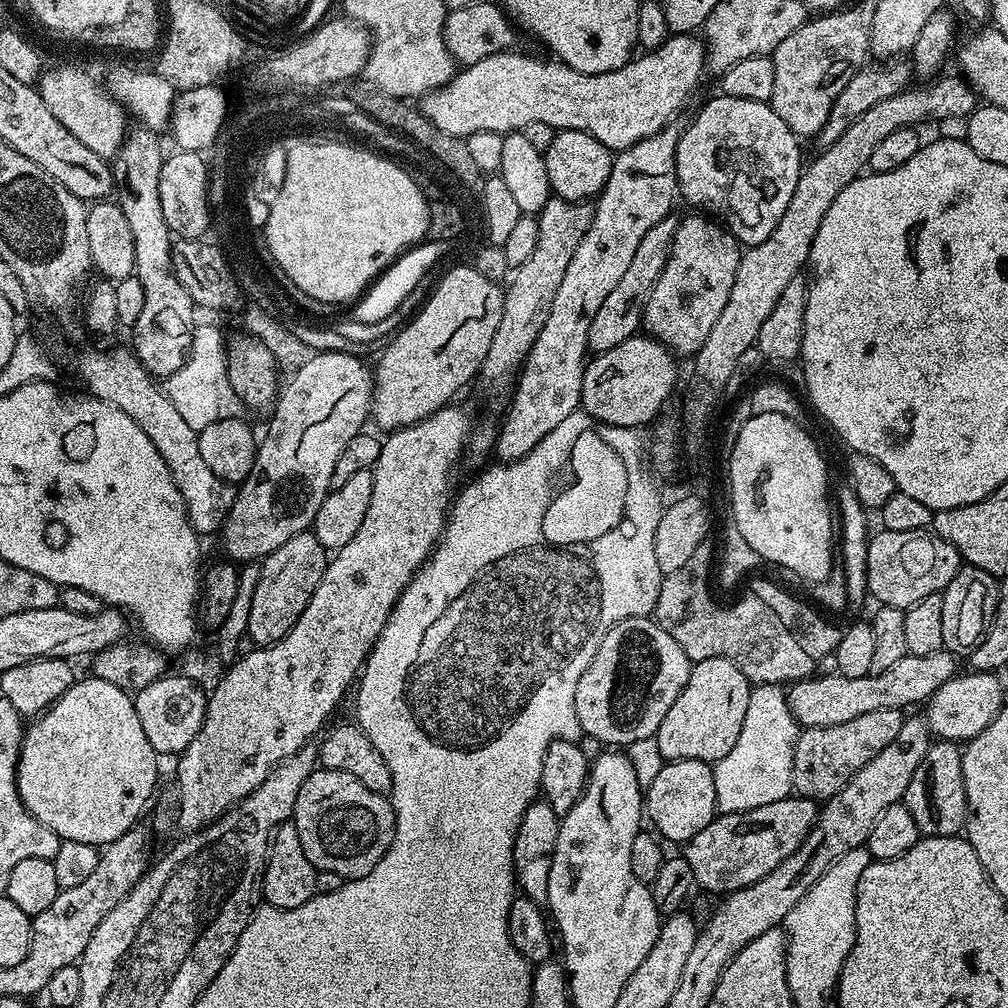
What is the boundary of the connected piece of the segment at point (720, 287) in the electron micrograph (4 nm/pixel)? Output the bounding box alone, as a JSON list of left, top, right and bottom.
[642,214,742,357]

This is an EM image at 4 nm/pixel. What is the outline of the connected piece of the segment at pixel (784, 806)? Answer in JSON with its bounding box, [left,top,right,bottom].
[682,794,817,894]

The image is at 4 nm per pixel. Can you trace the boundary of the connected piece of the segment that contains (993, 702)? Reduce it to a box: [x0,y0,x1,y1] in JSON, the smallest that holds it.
[926,670,1006,742]

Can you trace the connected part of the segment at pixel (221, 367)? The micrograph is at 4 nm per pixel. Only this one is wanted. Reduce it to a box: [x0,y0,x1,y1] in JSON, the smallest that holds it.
[166,323,241,434]

